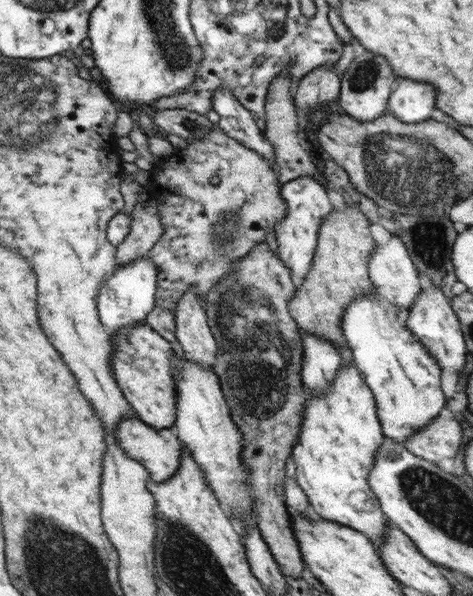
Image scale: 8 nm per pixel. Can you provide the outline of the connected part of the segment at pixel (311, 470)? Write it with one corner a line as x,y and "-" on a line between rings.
342,364
324,395
311,395
305,391
308,397
305,401
299,436
291,451
296,464
297,484
308,496
311,506
320,518
347,525
362,532
373,543
382,543
389,520
380,509
380,502
368,484
376,450
385,436
376,413
376,402
371,389
365,384
363,376
354,364

